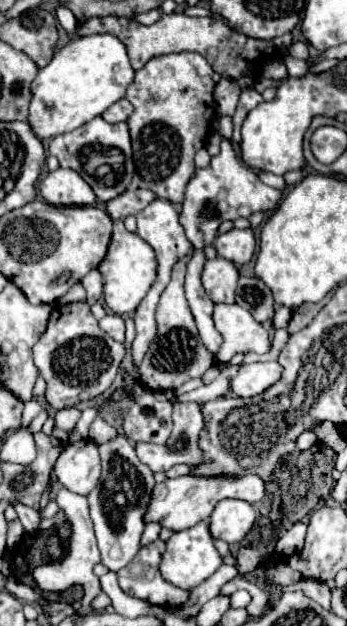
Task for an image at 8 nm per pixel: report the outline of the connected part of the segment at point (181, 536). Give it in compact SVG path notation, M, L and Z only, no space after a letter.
M199 522L197 526L193 526L189 530L175 532L167 540L167 550L165 550L163 562L161 562L161 574L173 586L183 588L183 590L193 590L199 584L203 584L211 574L215 574L215 570L221 564L223 564L223 560L219 556L217 548L213 546L213 538L209 534L209 524L207 522Z

